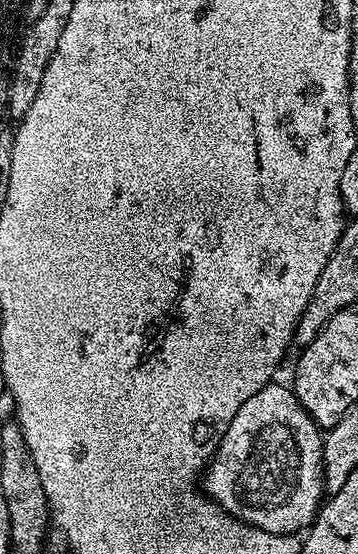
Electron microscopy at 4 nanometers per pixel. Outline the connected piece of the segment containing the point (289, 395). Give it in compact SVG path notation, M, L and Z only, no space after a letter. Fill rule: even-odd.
M289 384L265 385L228 423L228 431L222 436L218 449L204 470L204 492L211 501L249 525L260 527L269 533L298 535L314 524L318 510L324 501L322 484L323 430L319 429L298 402Z

